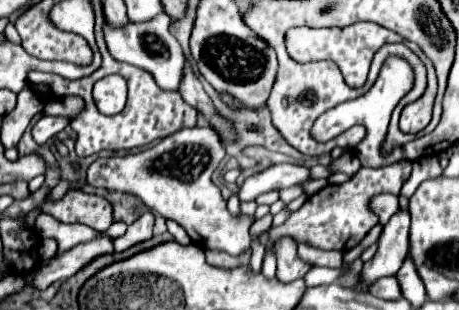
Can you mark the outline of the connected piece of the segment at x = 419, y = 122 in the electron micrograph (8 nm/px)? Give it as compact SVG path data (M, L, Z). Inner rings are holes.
M429 60L425 66L427 66L427 90L423 92L419 100L405 106L400 115L399 127L404 133L416 134L419 130L423 130L431 120L433 100L437 94L437 78Z

